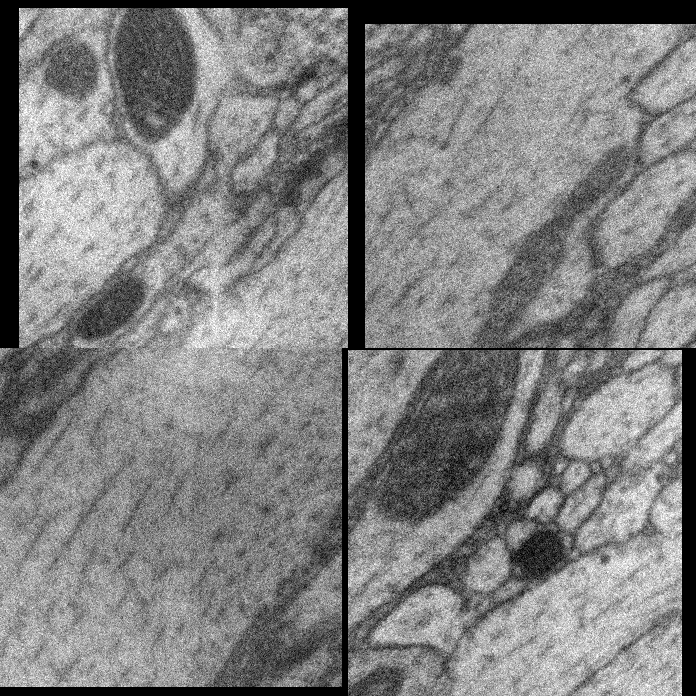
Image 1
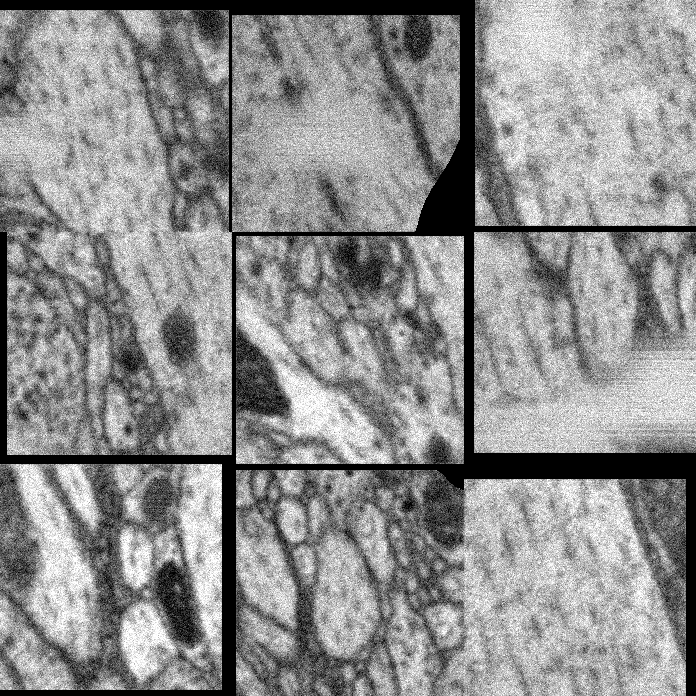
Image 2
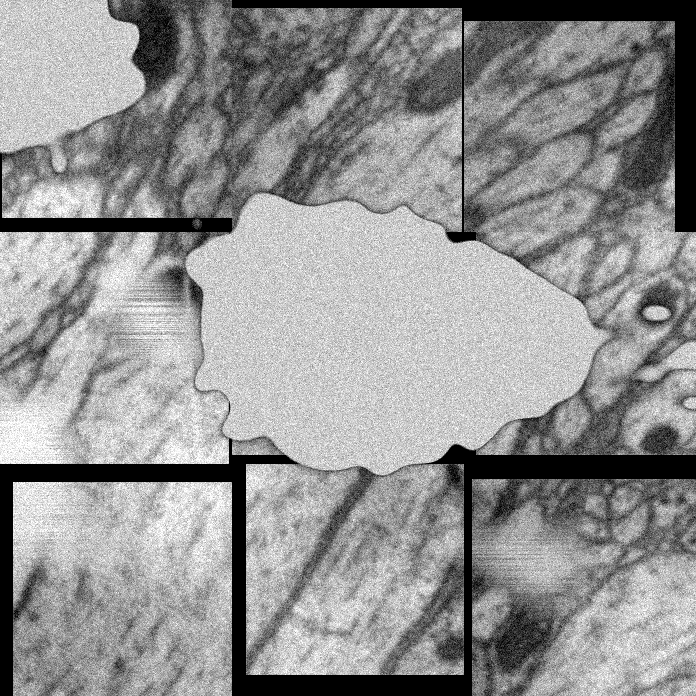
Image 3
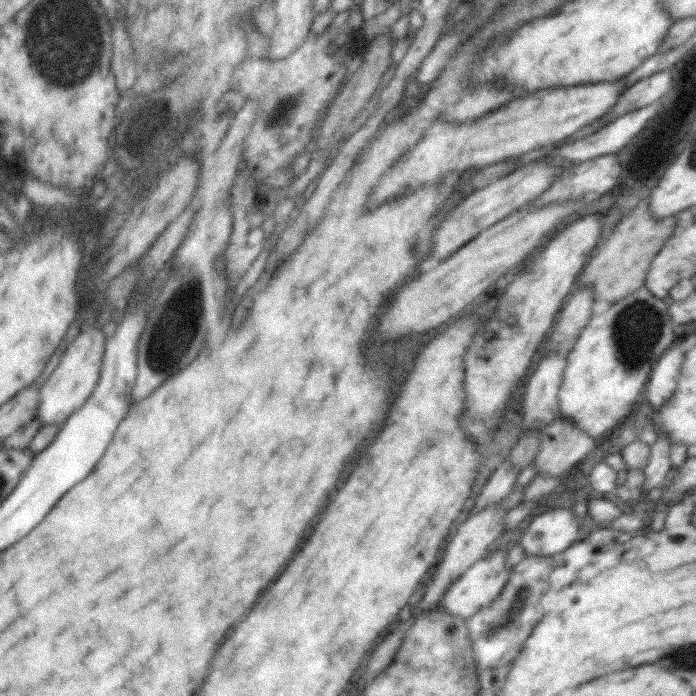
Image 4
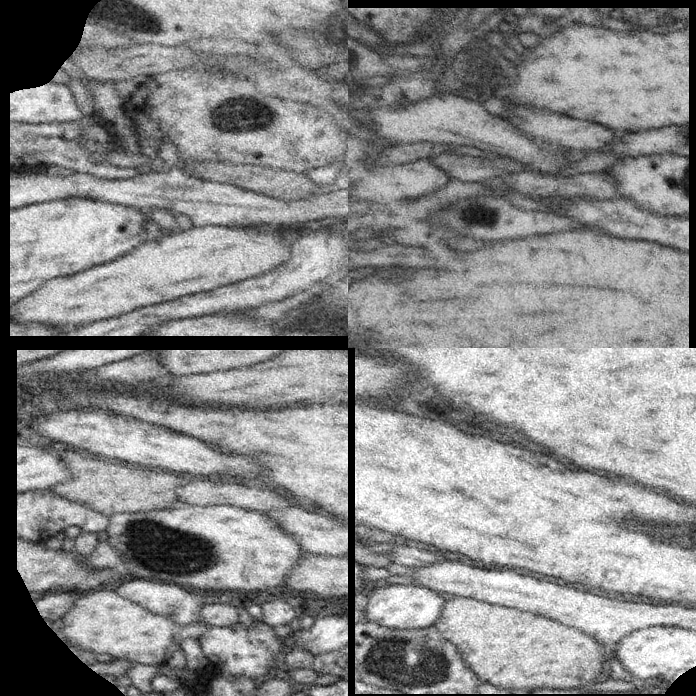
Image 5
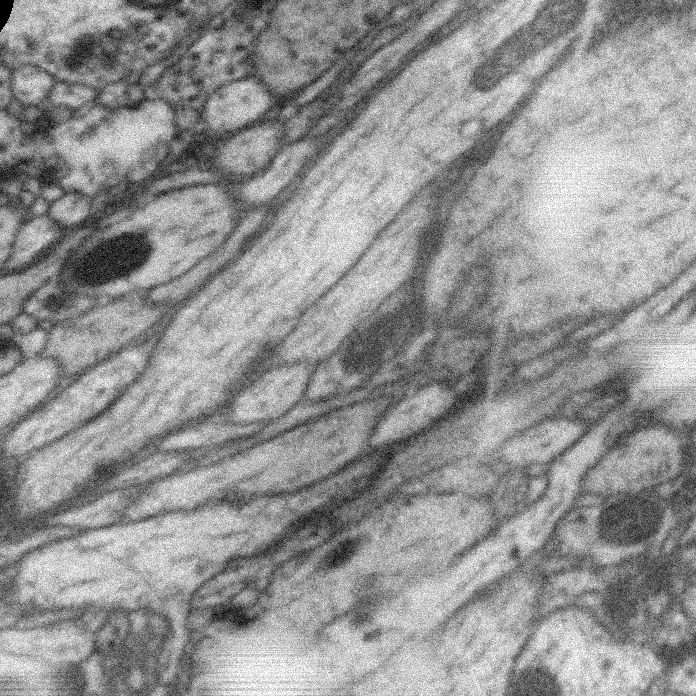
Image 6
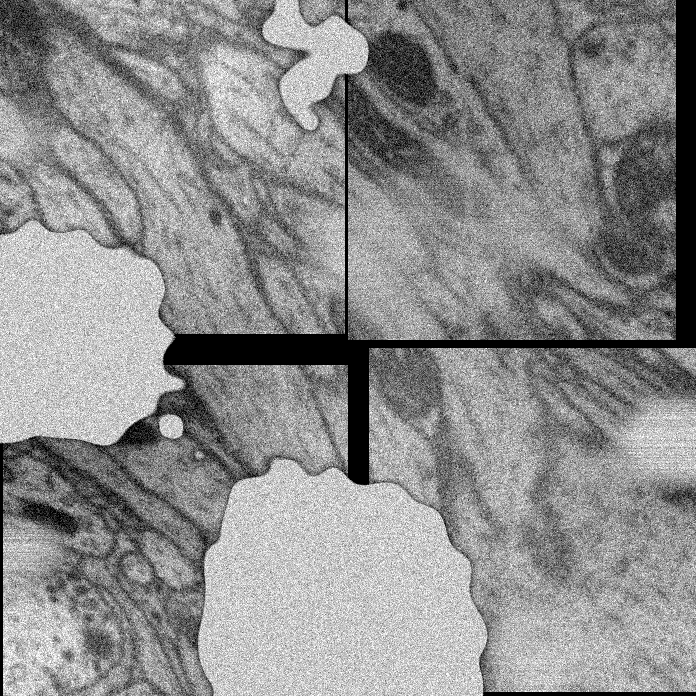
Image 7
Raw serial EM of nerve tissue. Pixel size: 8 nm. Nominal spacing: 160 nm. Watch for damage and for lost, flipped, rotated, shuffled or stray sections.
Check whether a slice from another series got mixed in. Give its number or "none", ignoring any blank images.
none

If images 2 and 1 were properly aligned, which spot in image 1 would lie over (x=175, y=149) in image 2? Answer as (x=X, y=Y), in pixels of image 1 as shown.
(x=63, y=346)

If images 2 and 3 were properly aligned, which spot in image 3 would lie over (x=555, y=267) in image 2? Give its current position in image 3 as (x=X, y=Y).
(x=553, y=171)

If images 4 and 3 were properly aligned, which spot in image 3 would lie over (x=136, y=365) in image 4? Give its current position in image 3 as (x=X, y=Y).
(x=103, y=351)

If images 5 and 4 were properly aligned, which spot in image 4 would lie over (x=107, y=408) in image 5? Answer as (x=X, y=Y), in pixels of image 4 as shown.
(x=557, y=217)

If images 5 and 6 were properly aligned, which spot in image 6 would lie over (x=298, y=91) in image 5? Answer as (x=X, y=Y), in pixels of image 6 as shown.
(x=422, y=583)

